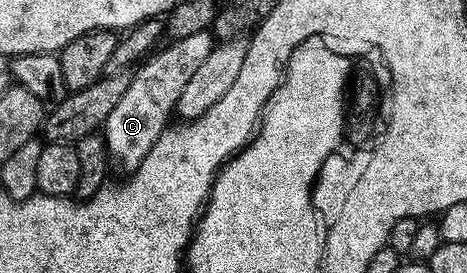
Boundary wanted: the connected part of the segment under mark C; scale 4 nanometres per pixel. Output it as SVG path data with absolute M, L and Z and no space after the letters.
M211 32L195 33L173 40L152 54L139 66L135 76L131 76L126 89L126 95L118 102L118 107L110 111L107 121L102 126L102 136L107 141L108 155L125 171L136 169L142 159L158 143L165 129L169 128L176 112L178 95L194 76L194 71L206 63L210 51L214 47L214 37Z

